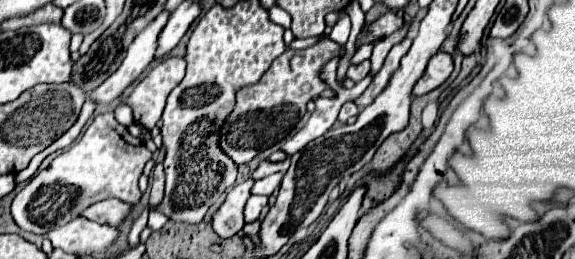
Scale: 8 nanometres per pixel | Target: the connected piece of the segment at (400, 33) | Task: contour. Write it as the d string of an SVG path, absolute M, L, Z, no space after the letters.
M405 23L401 29L397 29L395 33L391 33L389 37L383 37L381 41L375 43L373 55L371 55L371 75L377 73L377 69L381 69L381 65L383 65L383 61L385 61L389 49L391 49L397 41L401 41L401 39L405 37L405 33L407 33L407 23Z

